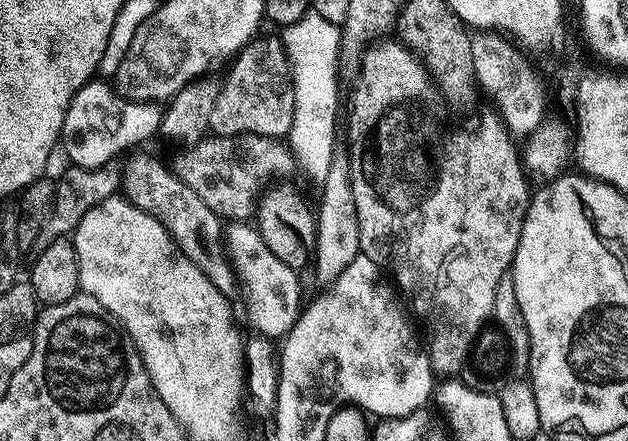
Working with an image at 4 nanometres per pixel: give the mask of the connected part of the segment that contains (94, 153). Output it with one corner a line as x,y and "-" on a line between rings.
92,79
85,82
77,95
73,95
69,111
65,111
65,123
59,132
59,145
74,168
96,169
116,160
120,156
118,153
126,154
139,147
134,145
149,140
151,136
154,138
159,132
162,118
158,104
128,101
116,93
106,80

